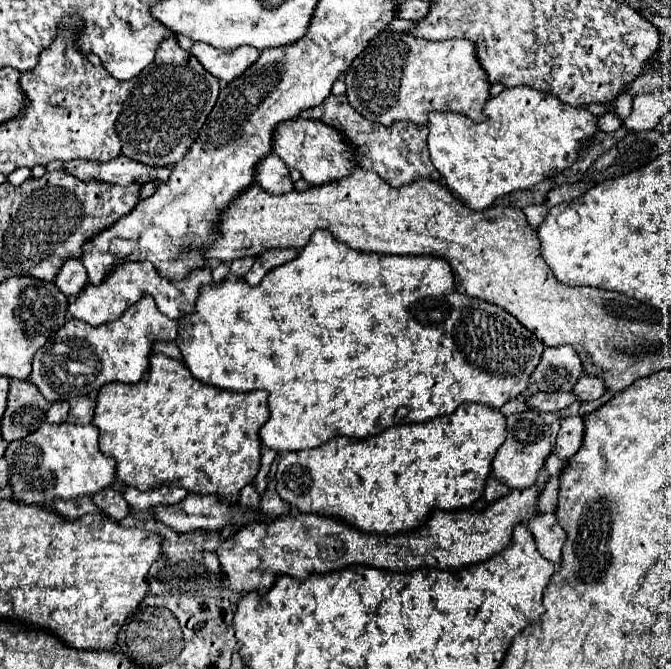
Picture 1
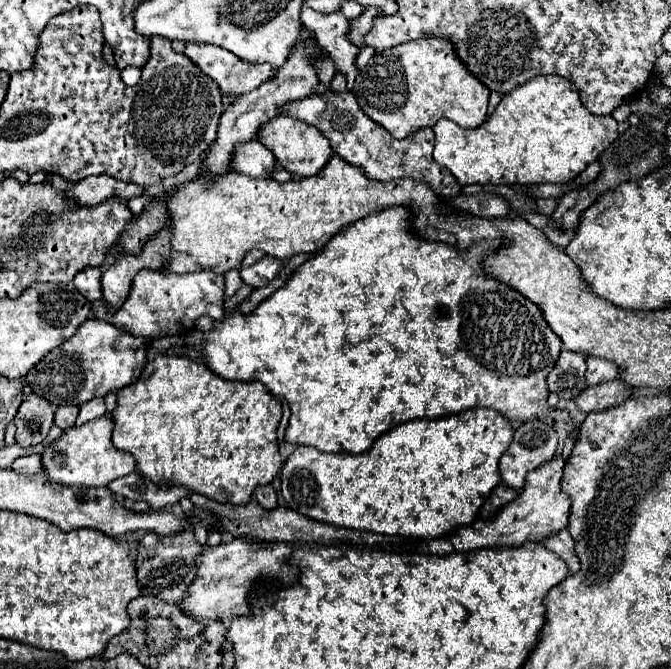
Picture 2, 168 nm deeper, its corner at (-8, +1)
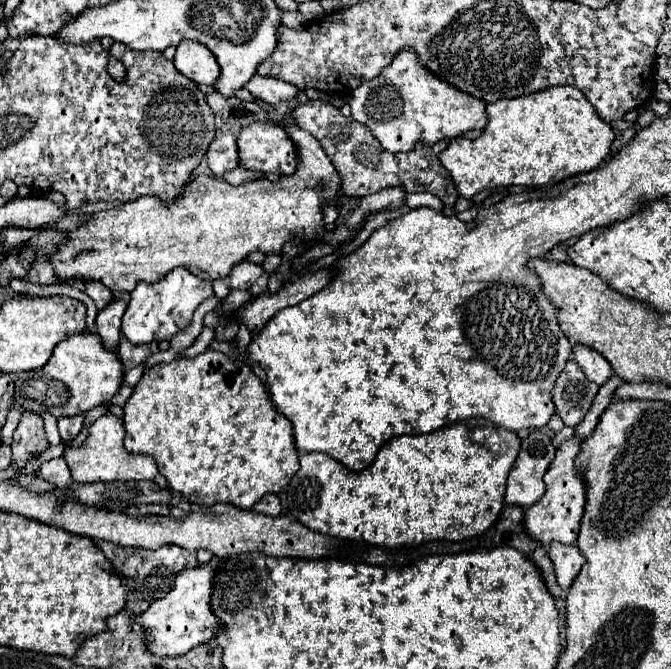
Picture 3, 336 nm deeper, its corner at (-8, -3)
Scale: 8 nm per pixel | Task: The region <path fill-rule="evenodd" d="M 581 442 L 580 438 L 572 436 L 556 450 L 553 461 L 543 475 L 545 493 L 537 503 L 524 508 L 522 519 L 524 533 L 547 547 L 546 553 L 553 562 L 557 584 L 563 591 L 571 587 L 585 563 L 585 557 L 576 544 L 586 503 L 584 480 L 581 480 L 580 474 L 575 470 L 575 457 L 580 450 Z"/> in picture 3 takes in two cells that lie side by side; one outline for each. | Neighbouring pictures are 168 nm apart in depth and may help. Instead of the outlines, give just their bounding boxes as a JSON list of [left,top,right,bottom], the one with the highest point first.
[[524,436,586,547],[546,542,585,591]]

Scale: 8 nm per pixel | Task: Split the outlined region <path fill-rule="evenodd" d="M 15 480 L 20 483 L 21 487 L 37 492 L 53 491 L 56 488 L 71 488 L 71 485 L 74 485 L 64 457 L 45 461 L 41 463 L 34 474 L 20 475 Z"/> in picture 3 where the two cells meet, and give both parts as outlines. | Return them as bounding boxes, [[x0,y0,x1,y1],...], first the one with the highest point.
[[34,457,74,488],[16,475,56,492]]

